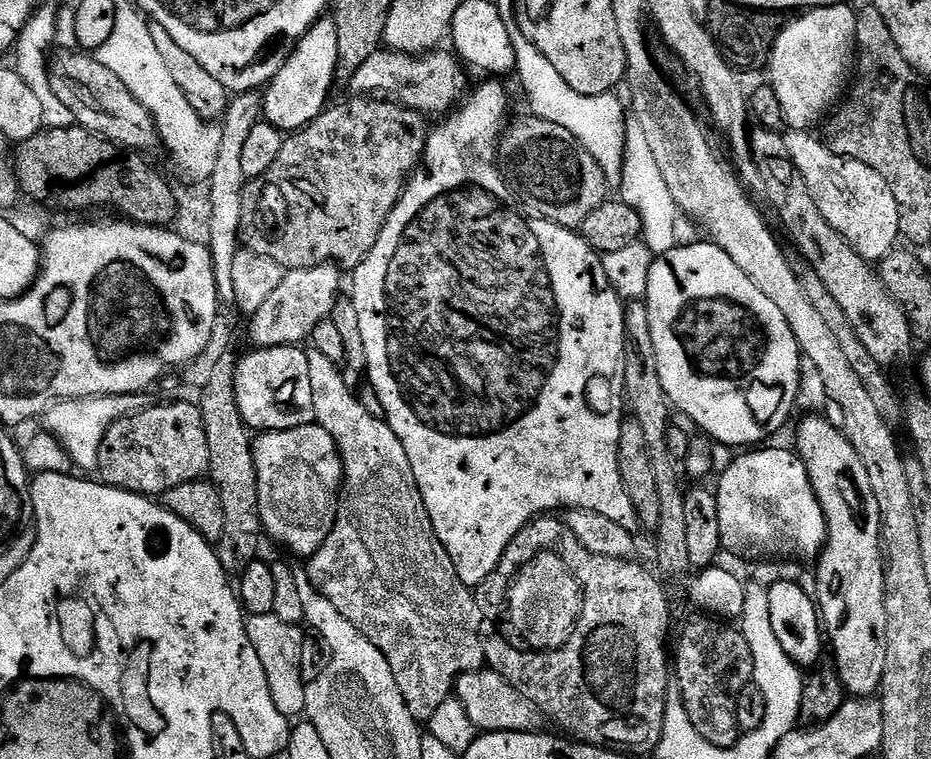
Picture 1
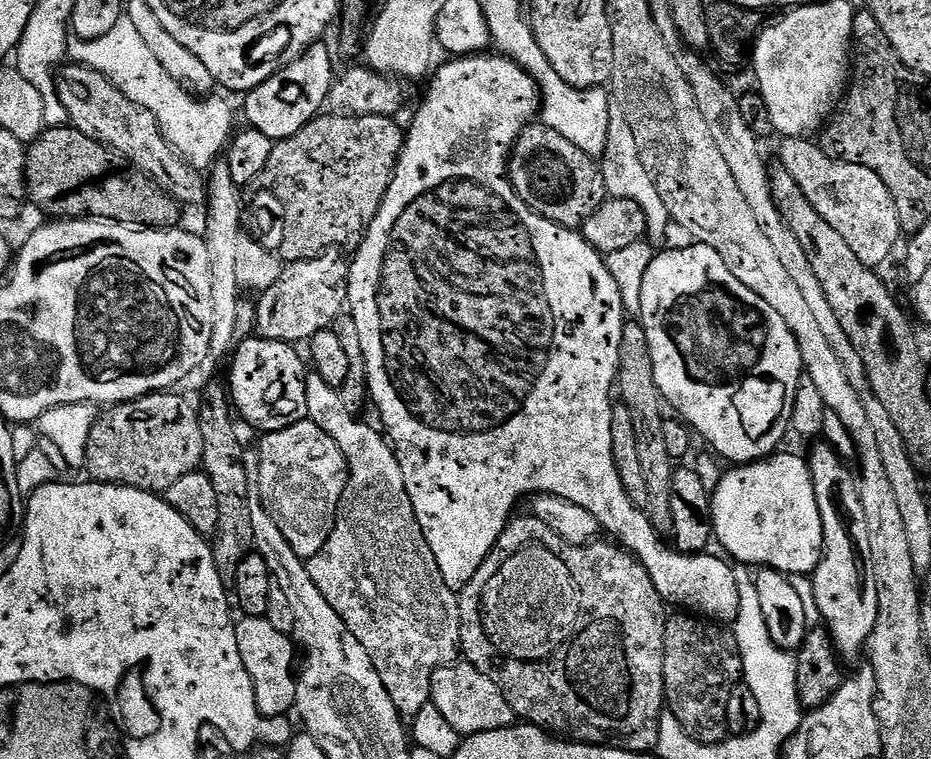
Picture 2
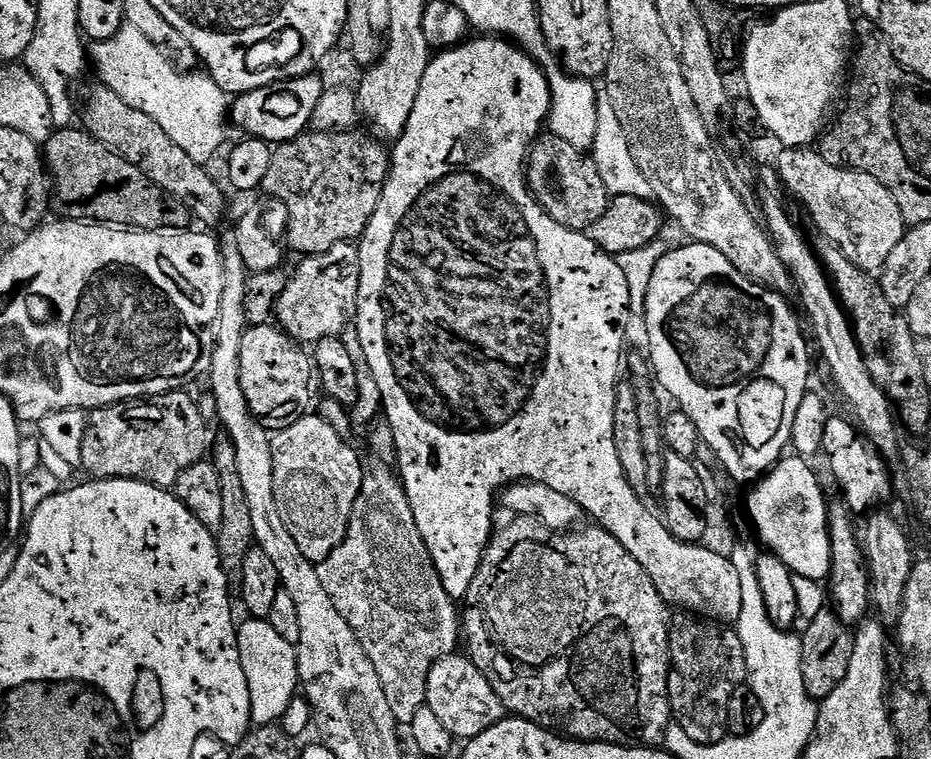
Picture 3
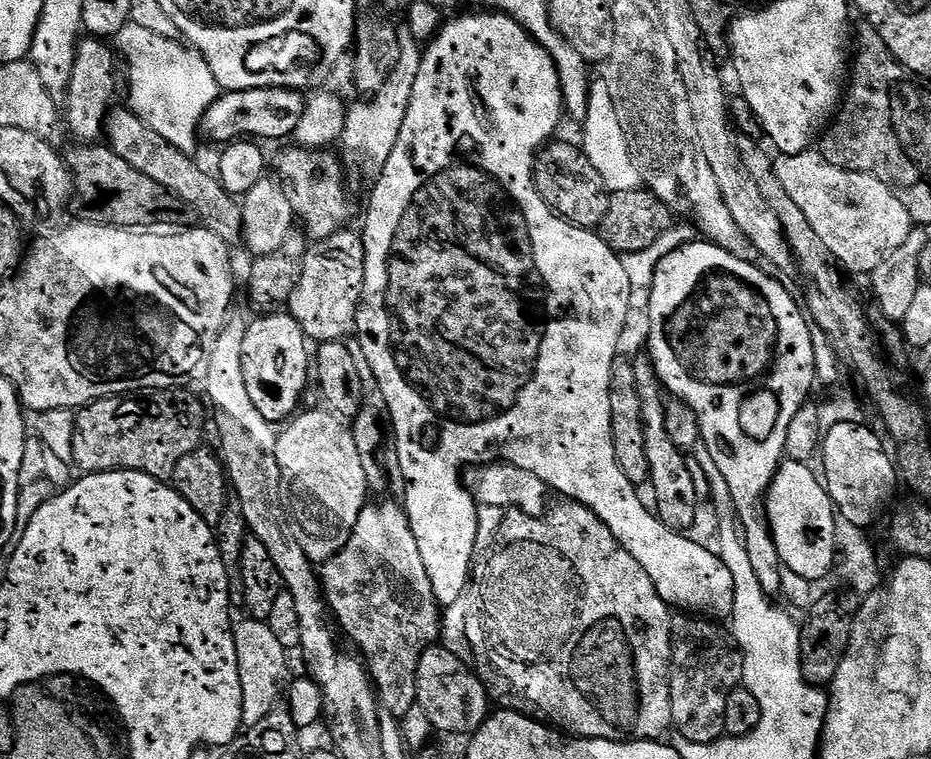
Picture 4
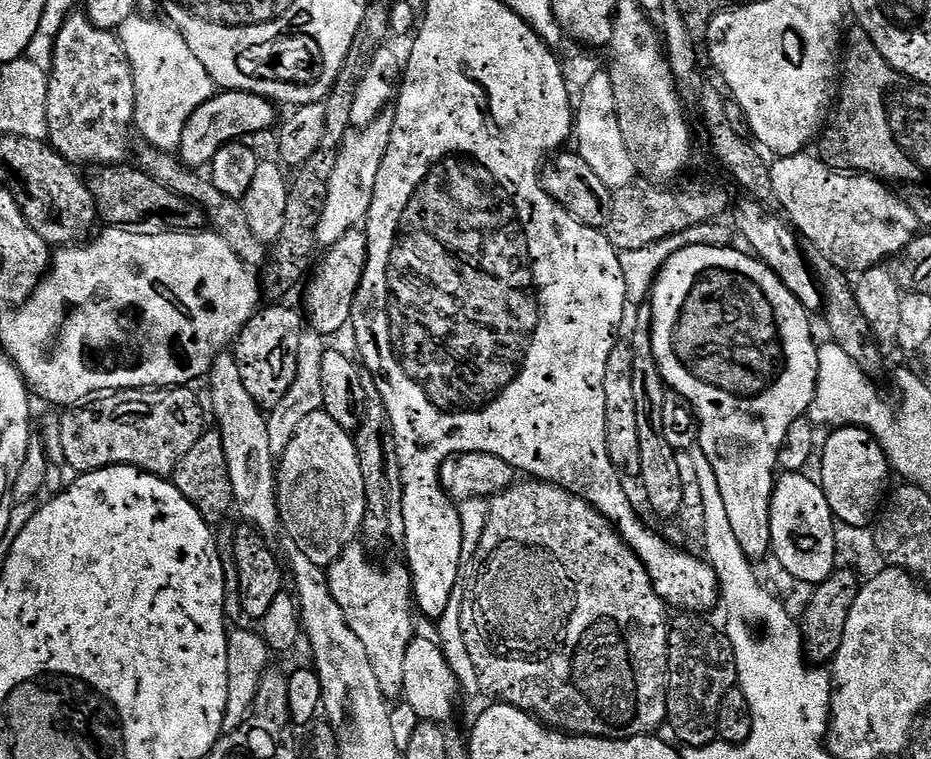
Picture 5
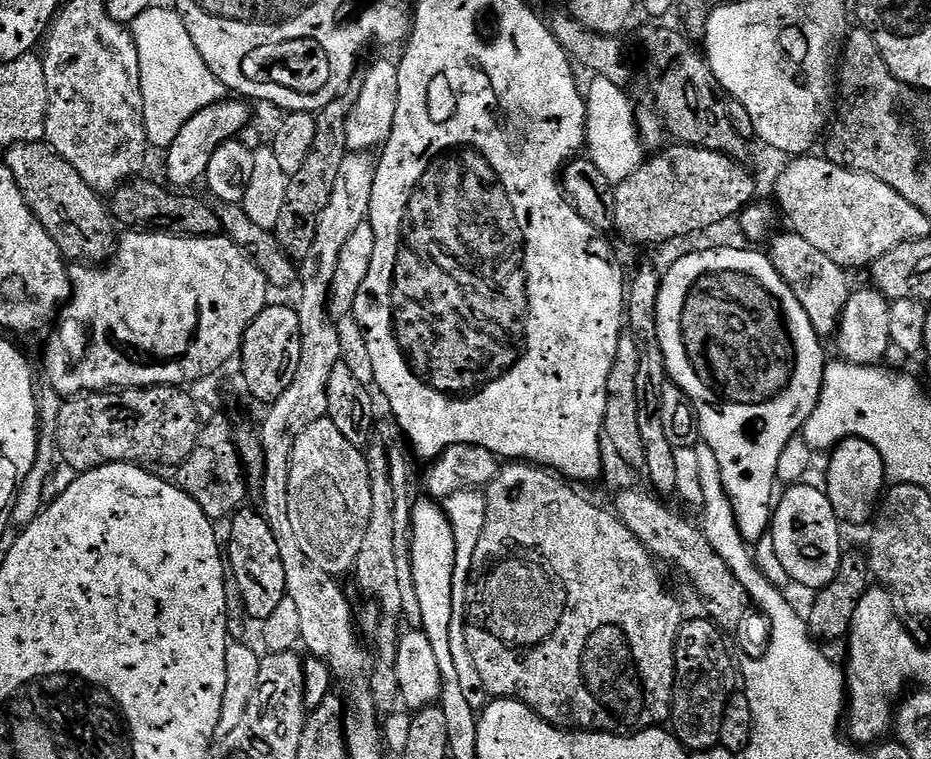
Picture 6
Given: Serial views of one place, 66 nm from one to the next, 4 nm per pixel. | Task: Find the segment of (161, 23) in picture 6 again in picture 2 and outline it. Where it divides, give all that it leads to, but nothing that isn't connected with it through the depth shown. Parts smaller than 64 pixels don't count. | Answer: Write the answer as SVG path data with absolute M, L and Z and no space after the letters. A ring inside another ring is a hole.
M120 19L118 26L114 26L110 34L97 40L89 40L83 47L83 63L103 72L106 79L114 82L114 86L118 86L118 90L122 90L122 94L130 98L130 102L138 102L138 106L150 110L150 114L154 114L160 124L164 137L193 168L208 170L217 163L219 156L216 155L222 150L225 151L233 135L232 108L226 101L197 98L179 80L172 78L162 66L162 62L154 58L154 50L146 46L145 39L138 32L138 26L134 26L130 19Z

